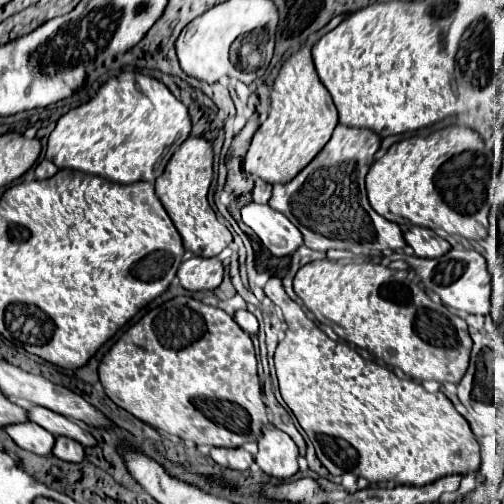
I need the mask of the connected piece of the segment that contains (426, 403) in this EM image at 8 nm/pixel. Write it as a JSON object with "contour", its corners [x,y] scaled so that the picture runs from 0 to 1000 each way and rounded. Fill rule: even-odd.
{"contour":[[[534,552],[522,575],[562,615],[573,647],[546,694],[558,786],[661,944],[696,937],[740,960],[768,952],[843,964],[891,940],[923,944],[950,933],[954,889],[931,837],[875,774],[855,782],[831,758],[788,750],[748,718],[720,714],[688,683],[649,671],[569,587],[558,552]]]}

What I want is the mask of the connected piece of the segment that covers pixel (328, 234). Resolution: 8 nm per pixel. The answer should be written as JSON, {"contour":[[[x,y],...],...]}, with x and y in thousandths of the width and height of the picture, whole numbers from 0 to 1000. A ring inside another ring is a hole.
{"contour":[[[669,246],[645,294],[577,361],[546,365],[534,409],[562,421],[601,464],[601,484],[617,496],[657,492],[696,496],[704,508],[732,508],[736,496],[788,496],[808,480],[792,444],[752,429],[728,397],[724,349],[744,321],[756,270],[732,254],[688,254]]]}

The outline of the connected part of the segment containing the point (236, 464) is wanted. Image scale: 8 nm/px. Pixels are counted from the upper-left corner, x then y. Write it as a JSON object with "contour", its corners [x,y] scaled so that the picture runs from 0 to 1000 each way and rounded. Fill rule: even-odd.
{"contour":[[[419,889],[415,905],[431,921],[462,933],[490,933],[502,917],[502,905],[482,889]]]}

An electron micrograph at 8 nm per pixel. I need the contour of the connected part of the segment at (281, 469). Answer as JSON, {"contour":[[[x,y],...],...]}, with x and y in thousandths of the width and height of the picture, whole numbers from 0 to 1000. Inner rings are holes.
{"contour":[[[550,849],[526,853],[510,873],[510,885],[514,885],[514,897],[506,905],[506,917],[530,944],[565,952],[593,933],[589,885],[562,853],[550,853]]]}

